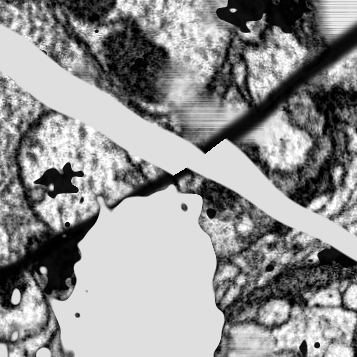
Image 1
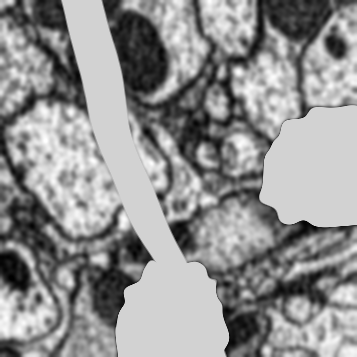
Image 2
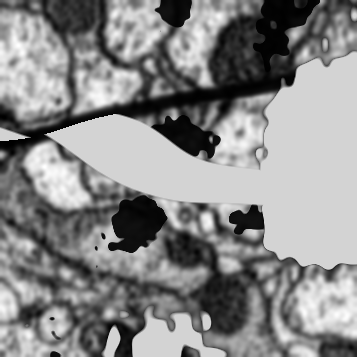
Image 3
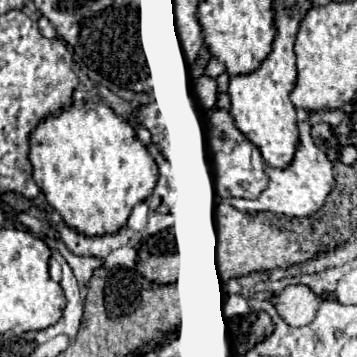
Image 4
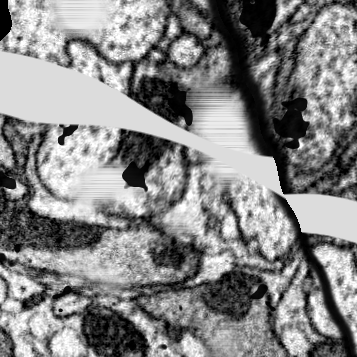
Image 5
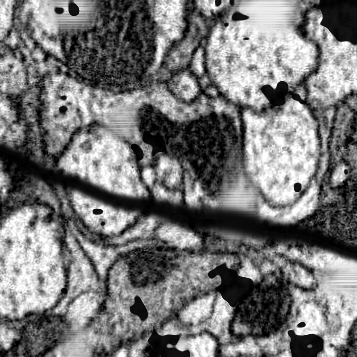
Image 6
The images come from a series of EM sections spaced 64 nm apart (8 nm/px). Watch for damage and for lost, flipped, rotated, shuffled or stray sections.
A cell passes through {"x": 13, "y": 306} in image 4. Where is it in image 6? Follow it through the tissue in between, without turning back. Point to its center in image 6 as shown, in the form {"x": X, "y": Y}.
{"x": 21, "y": 272}

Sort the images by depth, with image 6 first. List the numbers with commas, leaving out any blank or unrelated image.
6, 5, 4, 3, 2, 1

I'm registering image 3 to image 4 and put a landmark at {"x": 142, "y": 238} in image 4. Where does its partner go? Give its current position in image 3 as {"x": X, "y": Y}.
{"x": 200, "y": 244}

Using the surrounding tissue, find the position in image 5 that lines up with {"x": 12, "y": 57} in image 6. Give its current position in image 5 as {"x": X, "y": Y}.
{"x": 331, "y": 14}

